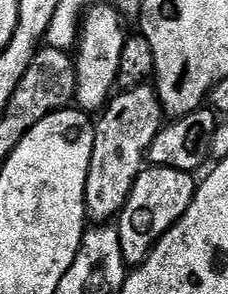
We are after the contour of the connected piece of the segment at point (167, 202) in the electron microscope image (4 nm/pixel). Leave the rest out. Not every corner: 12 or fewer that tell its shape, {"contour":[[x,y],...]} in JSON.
{"contour":[[145,166],[118,216],[125,264],[143,263],[190,209],[191,171]]}

